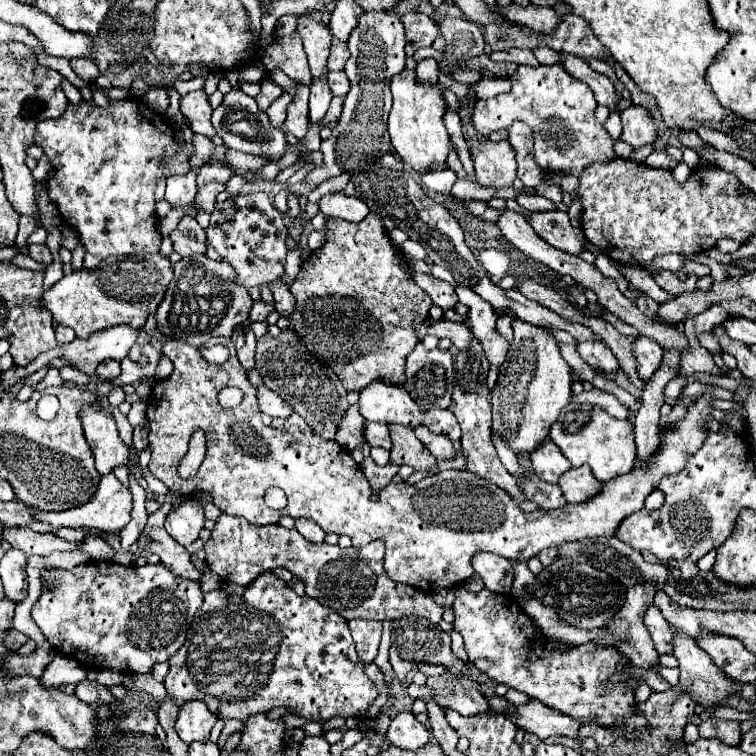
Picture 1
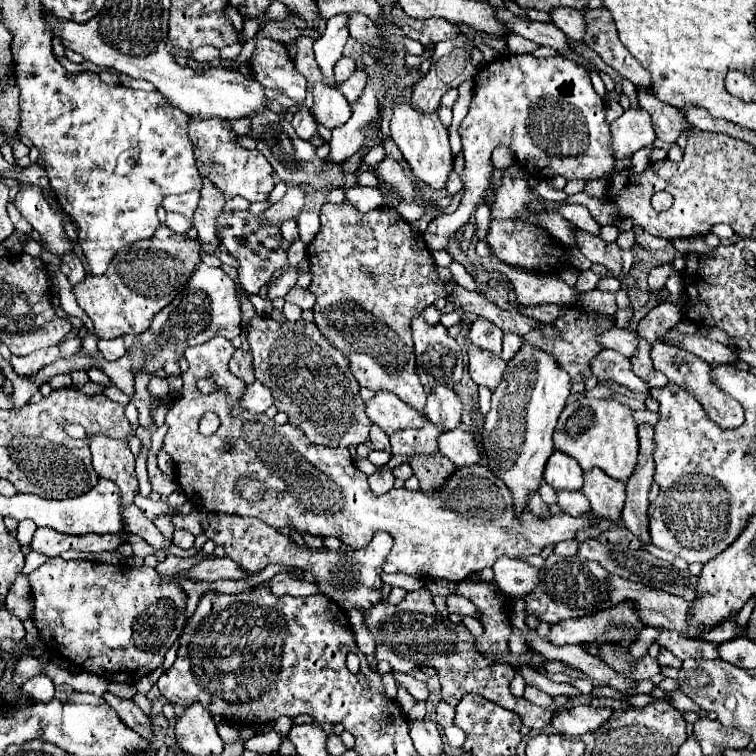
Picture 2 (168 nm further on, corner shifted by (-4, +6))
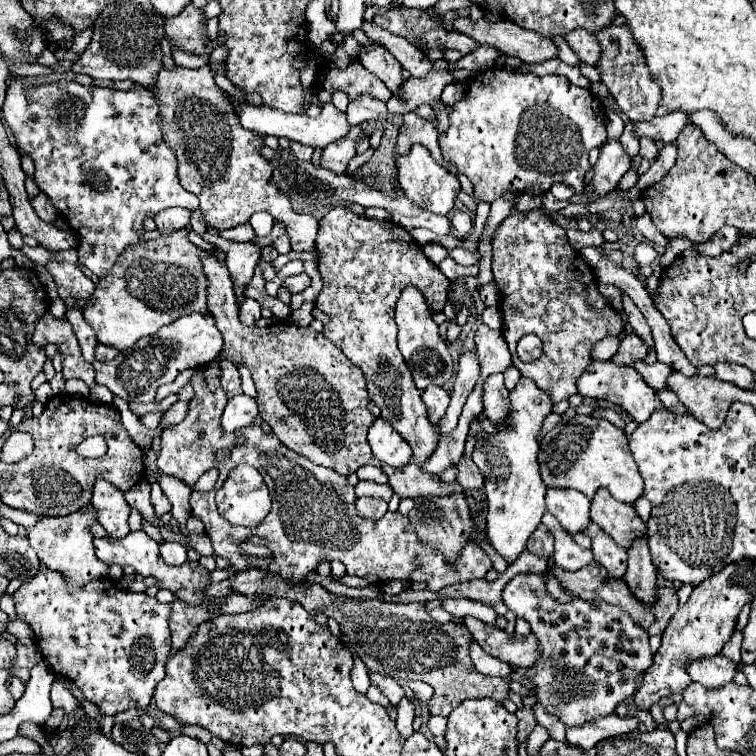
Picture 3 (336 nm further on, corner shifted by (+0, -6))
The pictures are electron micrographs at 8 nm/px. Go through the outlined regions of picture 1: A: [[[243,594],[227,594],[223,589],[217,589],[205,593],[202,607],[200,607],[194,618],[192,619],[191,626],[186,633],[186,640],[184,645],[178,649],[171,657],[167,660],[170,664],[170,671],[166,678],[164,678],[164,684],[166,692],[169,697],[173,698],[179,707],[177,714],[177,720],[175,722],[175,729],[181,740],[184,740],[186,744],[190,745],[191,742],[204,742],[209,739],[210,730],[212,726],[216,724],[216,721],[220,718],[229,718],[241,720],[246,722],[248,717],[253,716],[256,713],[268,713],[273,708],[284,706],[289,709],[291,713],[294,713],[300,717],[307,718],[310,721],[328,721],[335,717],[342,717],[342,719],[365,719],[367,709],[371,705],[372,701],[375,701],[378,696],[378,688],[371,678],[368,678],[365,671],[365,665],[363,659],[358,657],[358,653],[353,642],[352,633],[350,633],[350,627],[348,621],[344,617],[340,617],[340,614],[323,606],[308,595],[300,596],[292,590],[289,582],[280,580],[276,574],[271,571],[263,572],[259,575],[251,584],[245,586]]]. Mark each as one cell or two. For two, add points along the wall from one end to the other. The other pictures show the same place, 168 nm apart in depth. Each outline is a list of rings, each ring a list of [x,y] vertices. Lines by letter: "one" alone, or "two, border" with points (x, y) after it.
A: two, border (179, 707), (190, 699), (200, 699), (218, 719)

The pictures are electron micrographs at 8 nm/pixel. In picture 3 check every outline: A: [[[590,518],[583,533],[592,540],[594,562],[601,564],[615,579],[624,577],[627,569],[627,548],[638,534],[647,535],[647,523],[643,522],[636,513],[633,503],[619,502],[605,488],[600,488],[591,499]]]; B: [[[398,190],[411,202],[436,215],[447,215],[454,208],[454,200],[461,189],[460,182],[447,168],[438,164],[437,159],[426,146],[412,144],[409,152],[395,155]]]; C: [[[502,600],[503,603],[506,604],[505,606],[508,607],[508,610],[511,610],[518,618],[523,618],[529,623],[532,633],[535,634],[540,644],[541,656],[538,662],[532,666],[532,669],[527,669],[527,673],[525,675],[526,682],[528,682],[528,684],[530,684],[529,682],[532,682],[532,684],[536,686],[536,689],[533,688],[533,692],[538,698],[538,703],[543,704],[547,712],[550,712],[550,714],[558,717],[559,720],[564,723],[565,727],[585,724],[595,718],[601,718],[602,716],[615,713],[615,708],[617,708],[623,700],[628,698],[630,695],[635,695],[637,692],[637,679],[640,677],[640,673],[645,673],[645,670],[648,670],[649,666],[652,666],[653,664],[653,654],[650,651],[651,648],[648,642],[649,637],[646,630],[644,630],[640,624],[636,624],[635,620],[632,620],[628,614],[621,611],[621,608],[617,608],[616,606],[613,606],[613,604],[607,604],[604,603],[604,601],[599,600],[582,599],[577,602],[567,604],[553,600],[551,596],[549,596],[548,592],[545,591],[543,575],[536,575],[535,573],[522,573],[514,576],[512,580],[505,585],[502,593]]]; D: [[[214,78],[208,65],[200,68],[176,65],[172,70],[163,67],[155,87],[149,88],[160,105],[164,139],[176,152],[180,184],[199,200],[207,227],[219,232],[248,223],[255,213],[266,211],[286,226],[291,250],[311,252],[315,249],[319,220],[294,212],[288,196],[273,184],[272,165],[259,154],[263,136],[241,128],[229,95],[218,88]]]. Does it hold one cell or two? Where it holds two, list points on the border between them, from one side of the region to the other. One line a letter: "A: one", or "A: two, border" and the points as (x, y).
A: two, border (591, 521), (593, 520), (619, 545), (626, 548)
B: one
C: one
D: one

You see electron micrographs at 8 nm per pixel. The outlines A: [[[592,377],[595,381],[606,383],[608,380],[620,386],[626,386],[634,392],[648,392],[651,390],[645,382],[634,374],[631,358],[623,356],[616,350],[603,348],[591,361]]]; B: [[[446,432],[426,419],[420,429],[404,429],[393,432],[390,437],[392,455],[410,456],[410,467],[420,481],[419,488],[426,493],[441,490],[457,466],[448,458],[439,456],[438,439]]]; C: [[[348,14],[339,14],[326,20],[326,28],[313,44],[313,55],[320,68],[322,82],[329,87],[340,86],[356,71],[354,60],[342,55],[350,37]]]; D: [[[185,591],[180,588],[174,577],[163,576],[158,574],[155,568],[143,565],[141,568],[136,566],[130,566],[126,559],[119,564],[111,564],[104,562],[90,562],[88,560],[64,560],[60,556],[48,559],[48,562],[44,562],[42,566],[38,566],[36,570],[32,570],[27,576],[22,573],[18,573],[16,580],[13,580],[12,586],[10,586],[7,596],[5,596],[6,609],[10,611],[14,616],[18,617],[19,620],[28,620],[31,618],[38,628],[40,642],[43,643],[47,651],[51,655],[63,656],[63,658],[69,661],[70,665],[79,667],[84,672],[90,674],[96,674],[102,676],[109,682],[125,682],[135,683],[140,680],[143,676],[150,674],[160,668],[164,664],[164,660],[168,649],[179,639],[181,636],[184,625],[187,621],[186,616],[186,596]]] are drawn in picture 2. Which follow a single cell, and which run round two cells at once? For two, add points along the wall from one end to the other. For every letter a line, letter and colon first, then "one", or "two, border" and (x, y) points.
A: one
B: two, border (437, 455), (429, 453), (410, 456)
C: two, border (342, 55), (333, 66), (332, 72), (335, 85)
D: two, border (27, 576), (27, 583), (32, 598), (31, 617)

